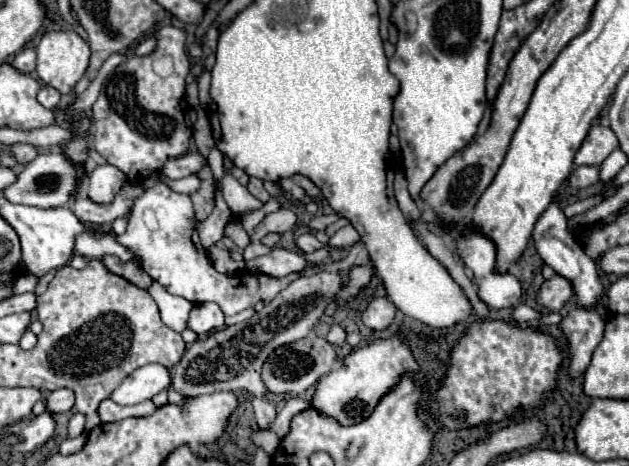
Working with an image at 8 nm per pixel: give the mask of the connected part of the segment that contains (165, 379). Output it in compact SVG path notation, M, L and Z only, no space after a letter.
M146 364L134 370L134 374L130 374L108 398L114 400L116 404L130 406L152 398L154 394L168 386L170 386L168 370L158 364Z

